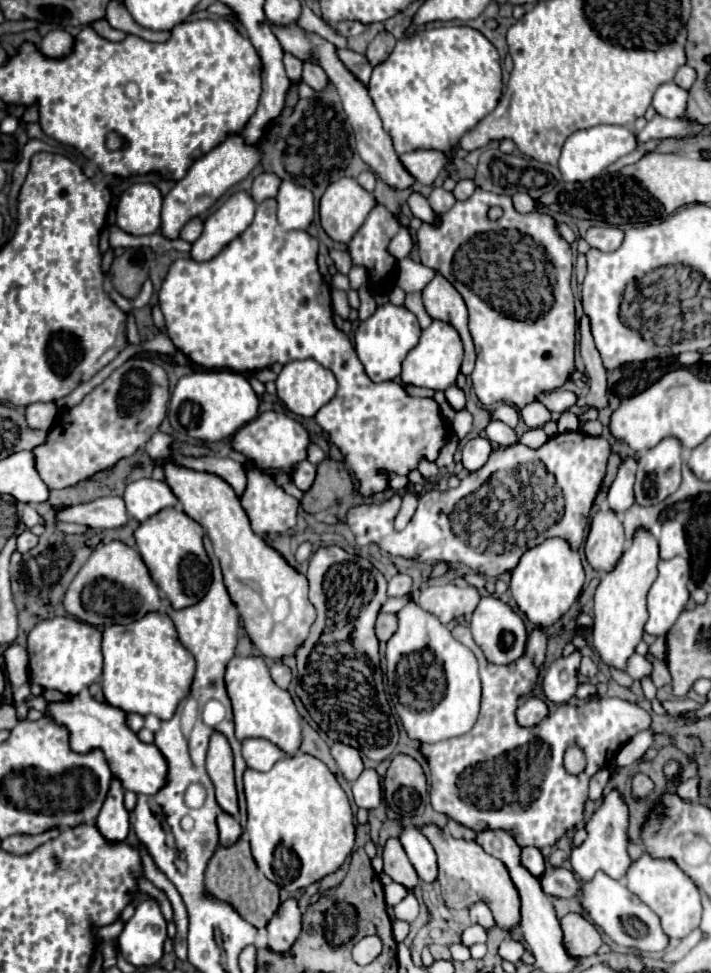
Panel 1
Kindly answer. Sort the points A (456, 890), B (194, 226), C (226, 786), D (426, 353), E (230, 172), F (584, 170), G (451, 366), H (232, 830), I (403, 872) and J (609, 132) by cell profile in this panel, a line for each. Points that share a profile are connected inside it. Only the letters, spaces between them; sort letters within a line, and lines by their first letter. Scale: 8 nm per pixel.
A
B
C
D G
E
F J
H
I

